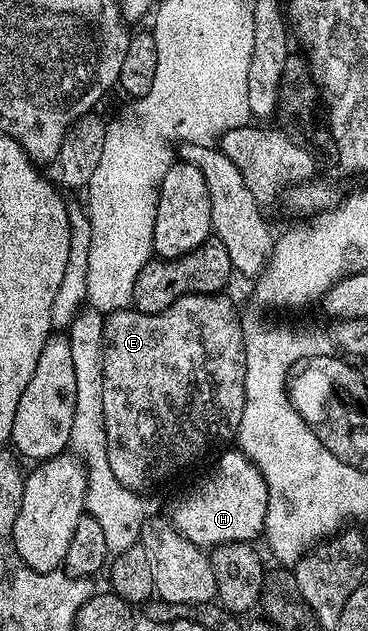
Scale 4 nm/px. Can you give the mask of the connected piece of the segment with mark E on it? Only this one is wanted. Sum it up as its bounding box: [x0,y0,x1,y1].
[103,294,246,494]

